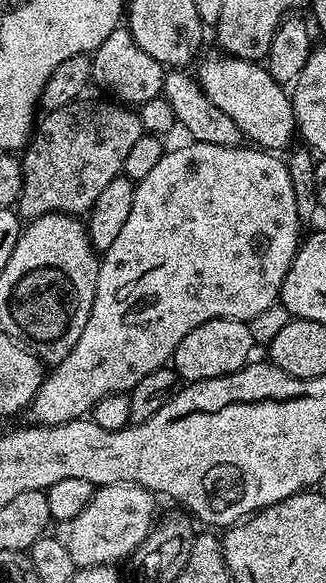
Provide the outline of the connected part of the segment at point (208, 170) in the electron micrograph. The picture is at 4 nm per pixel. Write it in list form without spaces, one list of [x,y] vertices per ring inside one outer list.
[[[195,141],[186,143],[185,147],[176,147],[173,151],[172,148],[165,150],[162,161],[158,161],[158,165],[154,165],[154,169],[150,169],[150,173],[146,173],[146,177],[142,177],[136,183],[134,206],[130,208],[130,218],[126,220],[126,226],[118,233],[114,245],[110,245],[110,249],[103,252],[100,260],[92,316],[86,321],[86,329],[82,329],[82,337],[78,337],[78,345],[70,349],[68,356],[61,363],[55,364],[50,373],[45,374],[44,384],[32,398],[30,414],[36,418],[33,420],[37,424],[53,427],[59,423],[68,423],[71,419],[85,418],[91,412],[92,406],[102,401],[102,397],[127,393],[134,385],[138,385],[138,381],[142,381],[142,377],[146,377],[146,373],[154,373],[154,369],[165,366],[178,349],[182,337],[190,333],[190,329],[211,319],[249,321],[274,306],[279,300],[282,281],[294,261],[296,248],[302,242],[302,224],[298,217],[294,187],[291,185],[291,177],[285,160],[279,154],[265,151],[255,145],[227,147],[226,145],[206,145]]]

